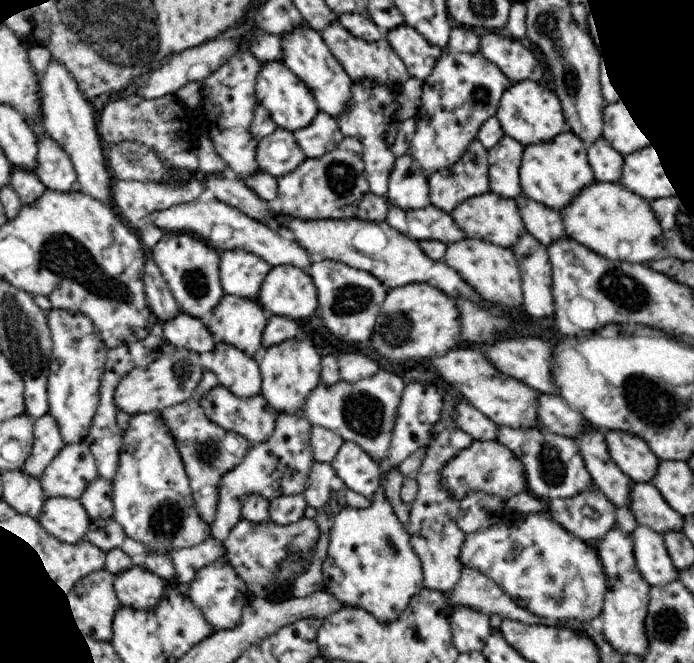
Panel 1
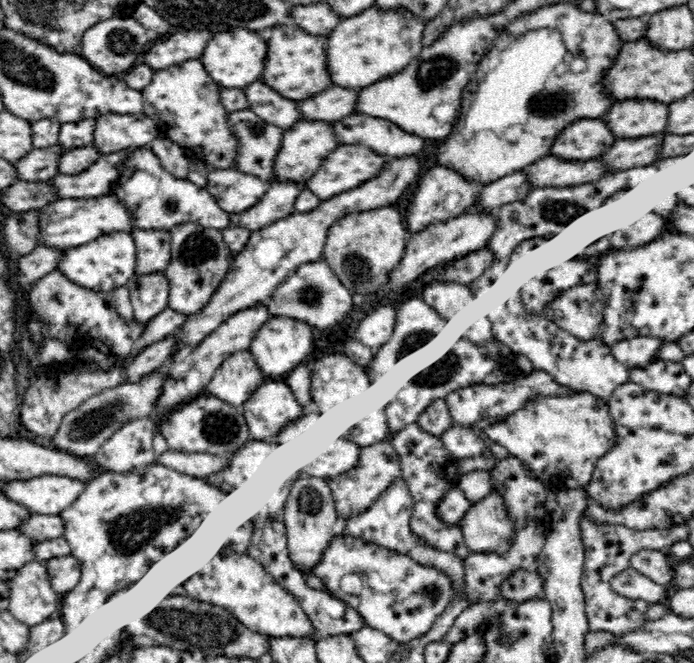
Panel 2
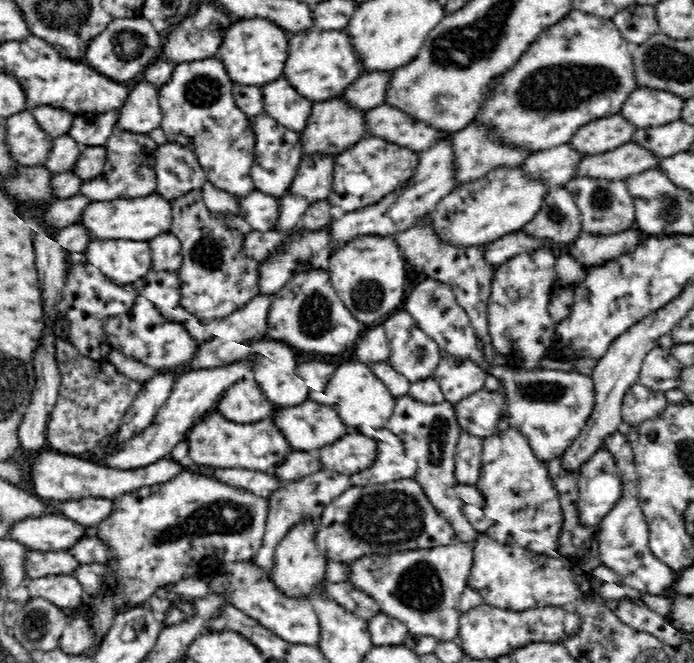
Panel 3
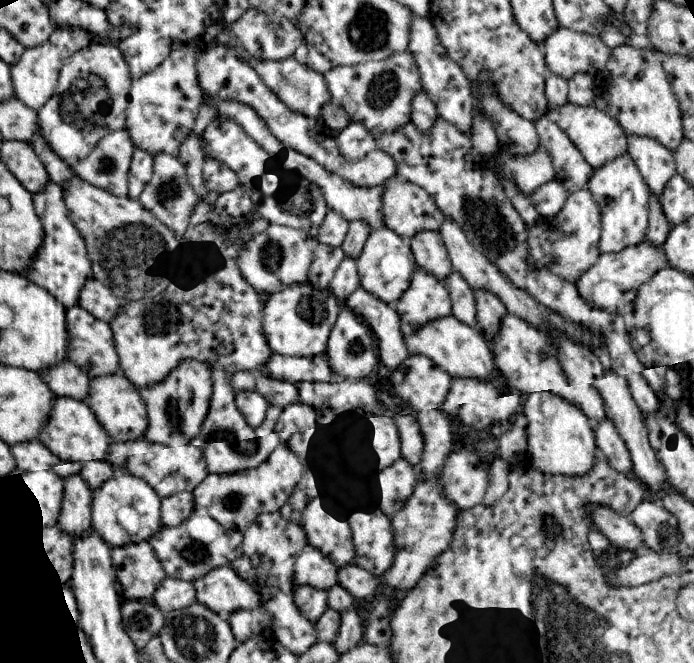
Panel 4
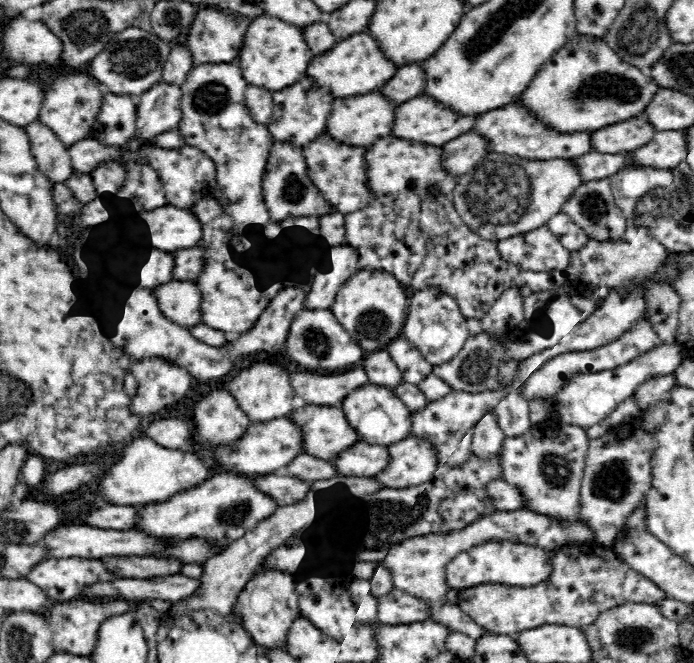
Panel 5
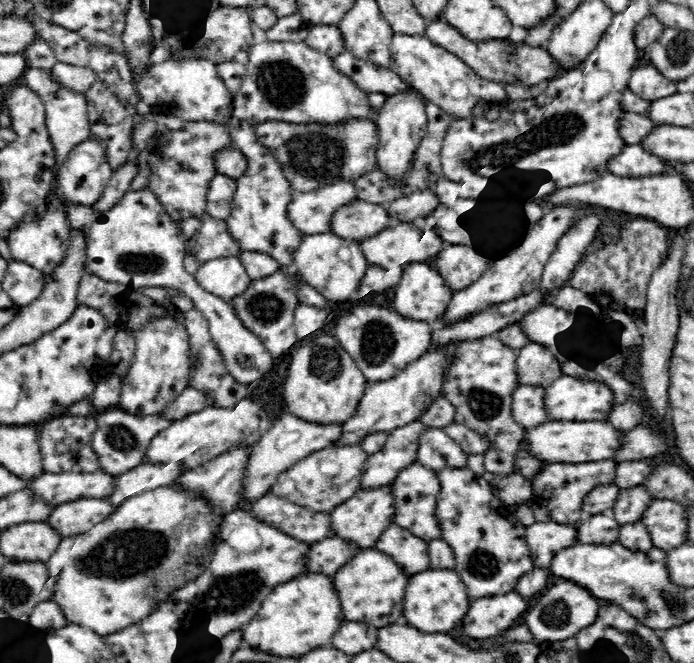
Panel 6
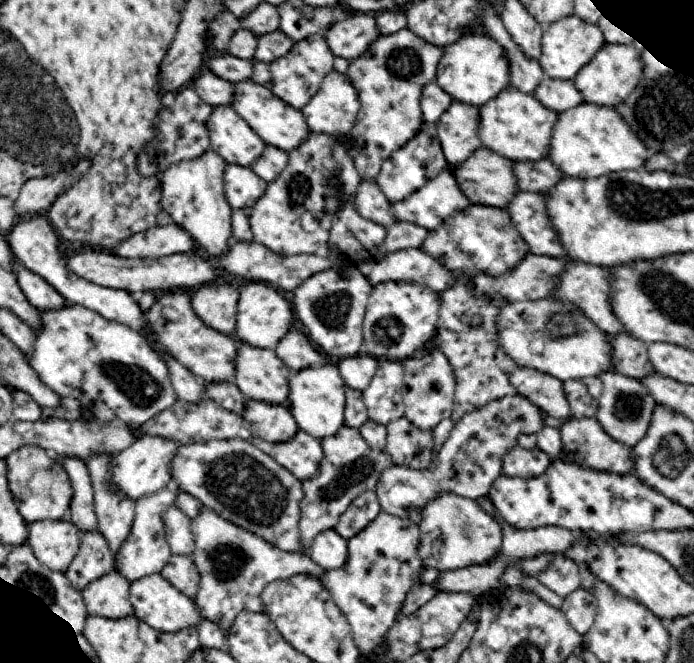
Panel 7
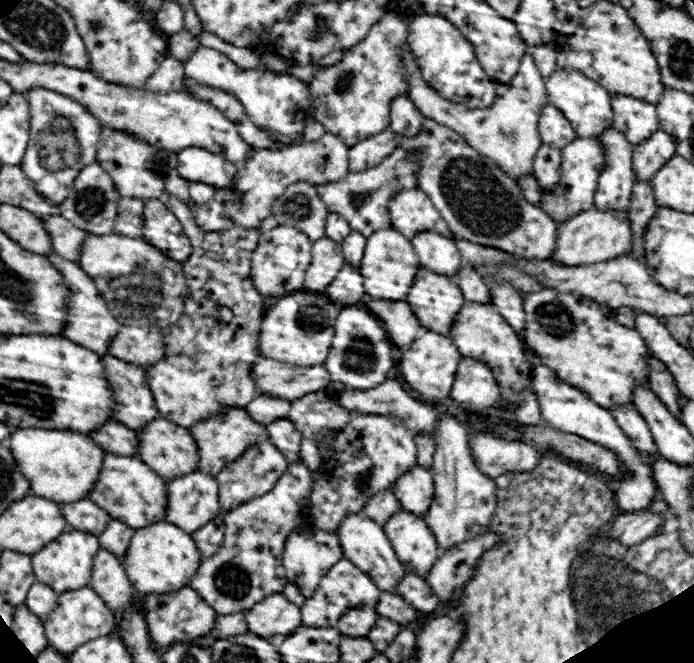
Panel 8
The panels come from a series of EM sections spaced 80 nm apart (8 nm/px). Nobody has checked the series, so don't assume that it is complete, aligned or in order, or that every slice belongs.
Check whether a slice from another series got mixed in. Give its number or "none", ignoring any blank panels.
none

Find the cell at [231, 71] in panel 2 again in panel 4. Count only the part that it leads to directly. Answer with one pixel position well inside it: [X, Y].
[124, 490]

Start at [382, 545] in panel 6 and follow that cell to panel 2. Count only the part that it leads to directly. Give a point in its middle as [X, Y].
[283, 113]

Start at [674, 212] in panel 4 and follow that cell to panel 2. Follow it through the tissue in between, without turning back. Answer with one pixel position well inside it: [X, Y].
[299, 654]

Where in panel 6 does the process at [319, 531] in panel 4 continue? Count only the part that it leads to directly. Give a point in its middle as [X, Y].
[558, 441]

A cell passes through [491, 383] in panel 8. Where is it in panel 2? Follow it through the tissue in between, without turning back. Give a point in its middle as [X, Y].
[239, 376]

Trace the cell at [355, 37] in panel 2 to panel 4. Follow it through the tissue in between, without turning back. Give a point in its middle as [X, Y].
[14, 402]

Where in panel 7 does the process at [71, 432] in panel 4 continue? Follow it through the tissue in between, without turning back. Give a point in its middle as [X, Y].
[514, 126]

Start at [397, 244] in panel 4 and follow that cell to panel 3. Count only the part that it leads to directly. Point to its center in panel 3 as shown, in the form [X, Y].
[356, 396]

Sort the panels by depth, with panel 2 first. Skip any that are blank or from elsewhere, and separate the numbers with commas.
2, 1, 6, 3, 7, 8, 5, 4

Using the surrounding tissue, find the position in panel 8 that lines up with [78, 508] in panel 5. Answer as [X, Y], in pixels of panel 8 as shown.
[637, 445]

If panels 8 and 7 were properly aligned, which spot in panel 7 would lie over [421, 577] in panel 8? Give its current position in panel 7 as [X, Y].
[223, 107]

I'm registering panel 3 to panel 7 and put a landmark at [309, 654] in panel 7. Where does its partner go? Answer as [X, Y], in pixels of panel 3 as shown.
[540, 603]

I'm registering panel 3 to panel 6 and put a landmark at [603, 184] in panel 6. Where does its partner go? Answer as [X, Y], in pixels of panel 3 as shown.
[108, 487]

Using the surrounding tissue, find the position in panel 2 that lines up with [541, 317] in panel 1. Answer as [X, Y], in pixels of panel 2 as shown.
[425, 148]

